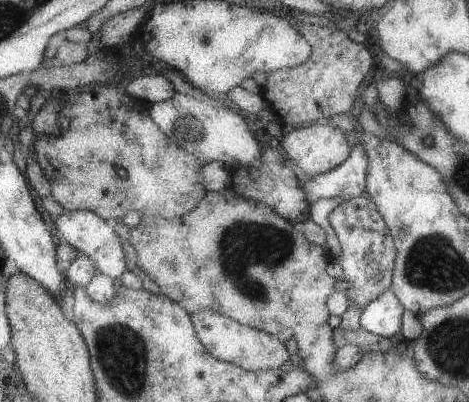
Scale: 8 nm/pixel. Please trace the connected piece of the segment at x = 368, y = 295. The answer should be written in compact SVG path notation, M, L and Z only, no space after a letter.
M367 194L342 202L327 218L341 243L340 262L345 271L343 279L351 285L345 289L346 297L363 311L392 287L396 264L394 237L378 205Z

